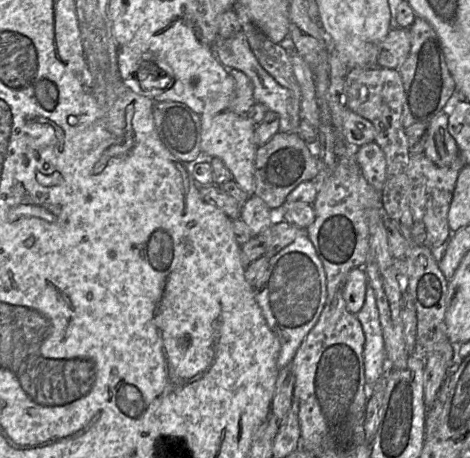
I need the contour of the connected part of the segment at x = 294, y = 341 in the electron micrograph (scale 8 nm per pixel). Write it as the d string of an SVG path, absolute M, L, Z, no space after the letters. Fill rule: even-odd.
M306 232L300 233L291 244L270 258L268 269L265 274L255 282L253 292L254 298L262 311L268 327L279 340L280 353L277 366L280 370L293 360L301 343L318 322L327 300L326 273Z

